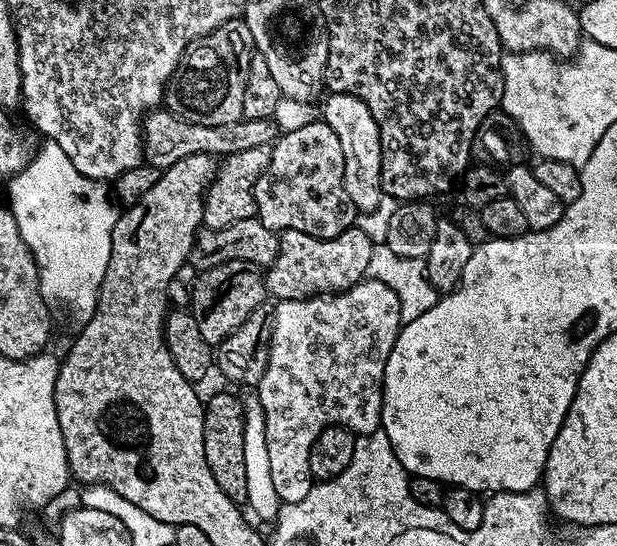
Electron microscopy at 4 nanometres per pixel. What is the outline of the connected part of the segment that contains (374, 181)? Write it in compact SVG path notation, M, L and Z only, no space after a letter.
M328 93L322 102L322 121L327 122L329 128L337 132L337 140L341 140L341 152L345 156L345 192L360 215L371 214L385 202L381 184L381 136L377 120L373 120L373 112L369 112L367 105L352 94Z

